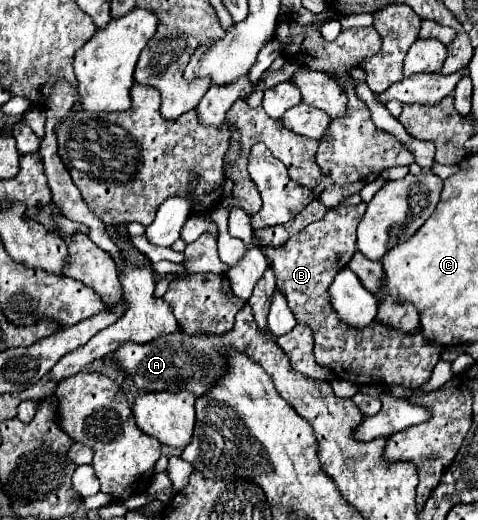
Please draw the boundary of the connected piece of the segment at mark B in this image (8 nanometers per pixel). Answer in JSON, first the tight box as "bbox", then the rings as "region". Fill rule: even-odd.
{"bbox":[252,202,442,390],"region":[[[366,202],[332,208],[322,220],[308,224],[278,248],[262,246],[260,238],[254,234],[252,246],[264,252],[270,268],[276,274],[276,284],[286,294],[288,306],[294,312],[298,324],[312,328],[316,342],[314,356],[318,364],[324,364],[338,378],[348,380],[356,386],[404,386],[414,390],[428,382],[432,368],[440,360],[442,348],[424,340],[420,332],[404,334],[384,326],[368,326],[362,330],[348,328],[348,324],[340,322],[326,296],[326,286],[332,282],[332,276],[336,276],[336,272],[348,264],[356,250],[356,226],[364,214],[364,208]]]}

